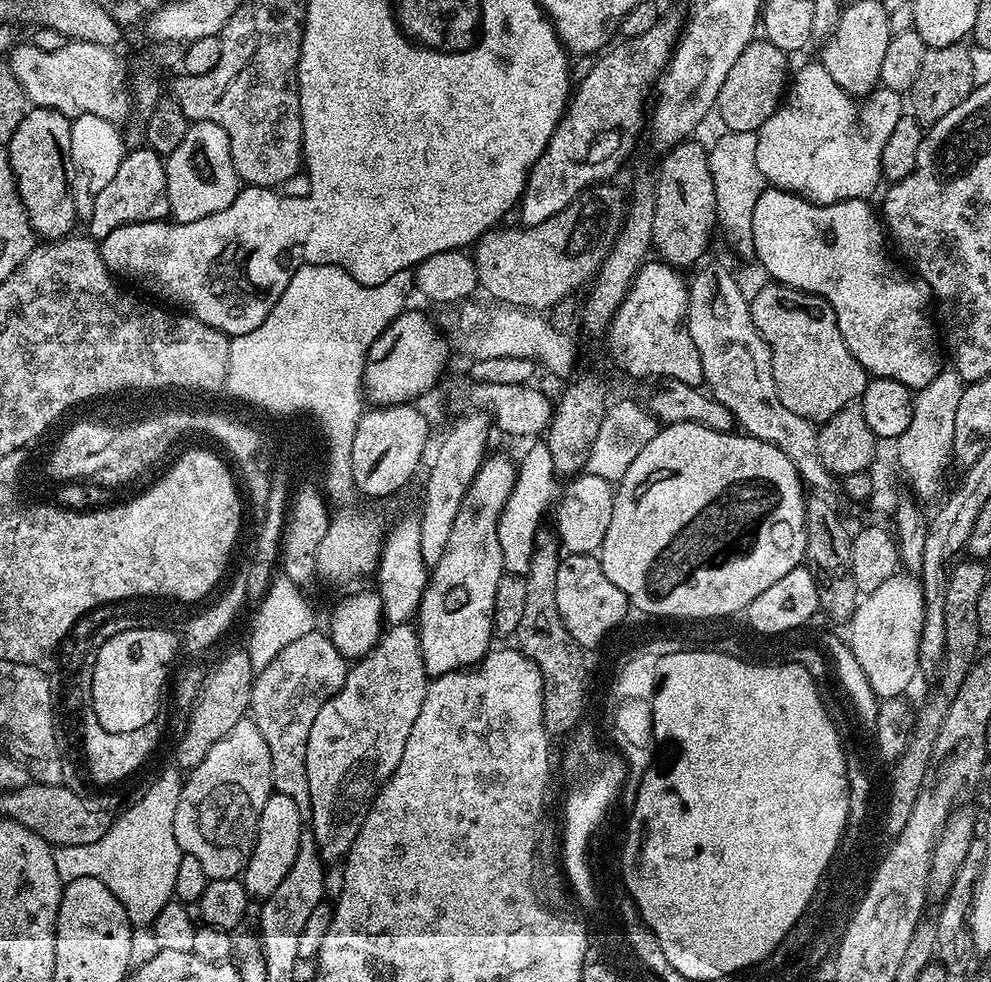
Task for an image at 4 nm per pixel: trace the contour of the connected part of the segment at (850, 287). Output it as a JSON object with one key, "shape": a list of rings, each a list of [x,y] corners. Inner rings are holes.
{"shape":[[[771,186],[765,187],[763,194],[758,198],[758,204],[754,208],[752,236],[753,250],[755,252],[754,260],[761,264],[769,272],[771,279],[777,284],[788,284],[791,288],[797,288],[803,292],[812,292],[816,296],[824,297],[836,315],[838,330],[842,330],[842,338],[846,346],[858,358],[858,362],[873,377],[881,376],[890,378],[894,382],[902,382],[906,387],[919,390],[926,387],[942,371],[940,364],[940,352],[942,356],[942,344],[938,339],[938,328],[934,323],[934,301],[932,291],[925,280],[917,278],[915,275],[903,272],[894,261],[888,257],[888,252],[884,249],[884,240],[886,244],[886,232],[882,227],[881,217],[871,208],[868,200],[843,200],[837,204],[814,204],[811,200],[806,200],[802,196],[797,196],[794,192],[783,192],[780,188]]]}

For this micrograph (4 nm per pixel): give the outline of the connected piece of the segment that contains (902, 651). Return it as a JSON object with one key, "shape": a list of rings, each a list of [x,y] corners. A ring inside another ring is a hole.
{"shape":[[[908,574],[886,578],[878,590],[867,593],[857,603],[850,621],[850,645],[863,673],[869,678],[874,694],[880,700],[904,696],[908,683],[918,675],[919,635],[922,634],[923,622],[924,590],[921,581]]]}

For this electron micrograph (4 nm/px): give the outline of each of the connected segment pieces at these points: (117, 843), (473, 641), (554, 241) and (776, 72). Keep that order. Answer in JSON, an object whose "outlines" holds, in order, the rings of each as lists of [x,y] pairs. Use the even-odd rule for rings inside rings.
{"outlines":[[[[175,767],[172,768],[162,769],[156,781],[145,790],[144,797],[130,805],[120,817],[117,815],[98,842],[86,846],[62,846],[54,851],[54,866],[58,866],[61,881],[98,878],[98,882],[105,884],[114,898],[122,902],[128,921],[134,926],[151,926],[154,918],[158,918],[158,910],[169,904],[174,896],[174,878],[178,878],[178,862],[182,855],[174,838],[174,810],[178,810],[182,776]]],[[[462,498],[457,516],[460,520],[454,518],[456,532],[450,530],[442,556],[427,573],[427,584],[414,617],[424,669],[432,678],[467,670],[488,655],[494,641],[494,594],[498,591],[498,582],[506,575],[502,546],[496,548],[496,552],[492,552],[492,548],[480,548],[480,556],[472,552],[468,528],[472,528],[476,520],[472,520],[472,512],[468,512],[468,500]]],[[[605,182],[589,188],[578,200],[566,206],[566,210],[554,214],[554,218],[546,218],[546,222],[541,224],[515,226],[516,228],[497,226],[485,232],[474,245],[479,287],[483,291],[485,288],[496,299],[493,301],[504,306],[544,310],[540,308],[550,308],[558,303],[575,284],[582,283],[588,275],[591,277],[603,265],[612,249],[612,243],[616,241],[622,223],[622,204],[620,208],[620,192],[614,185],[615,183]]],[[[763,38],[753,39],[726,76],[716,99],[716,114],[729,132],[755,132],[779,108],[788,84],[787,53]]]]}

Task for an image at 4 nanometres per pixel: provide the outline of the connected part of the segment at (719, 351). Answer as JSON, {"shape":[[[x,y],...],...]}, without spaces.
{"shape":[[[704,253],[691,271],[687,306],[687,330],[702,361],[709,395],[735,414],[739,427],[747,435],[782,449],[794,462],[805,485],[820,492],[830,491],[836,480],[818,454],[817,429],[813,421],[782,406],[774,386],[770,350],[754,326],[751,303],[731,272],[711,256],[711,253]]]}

